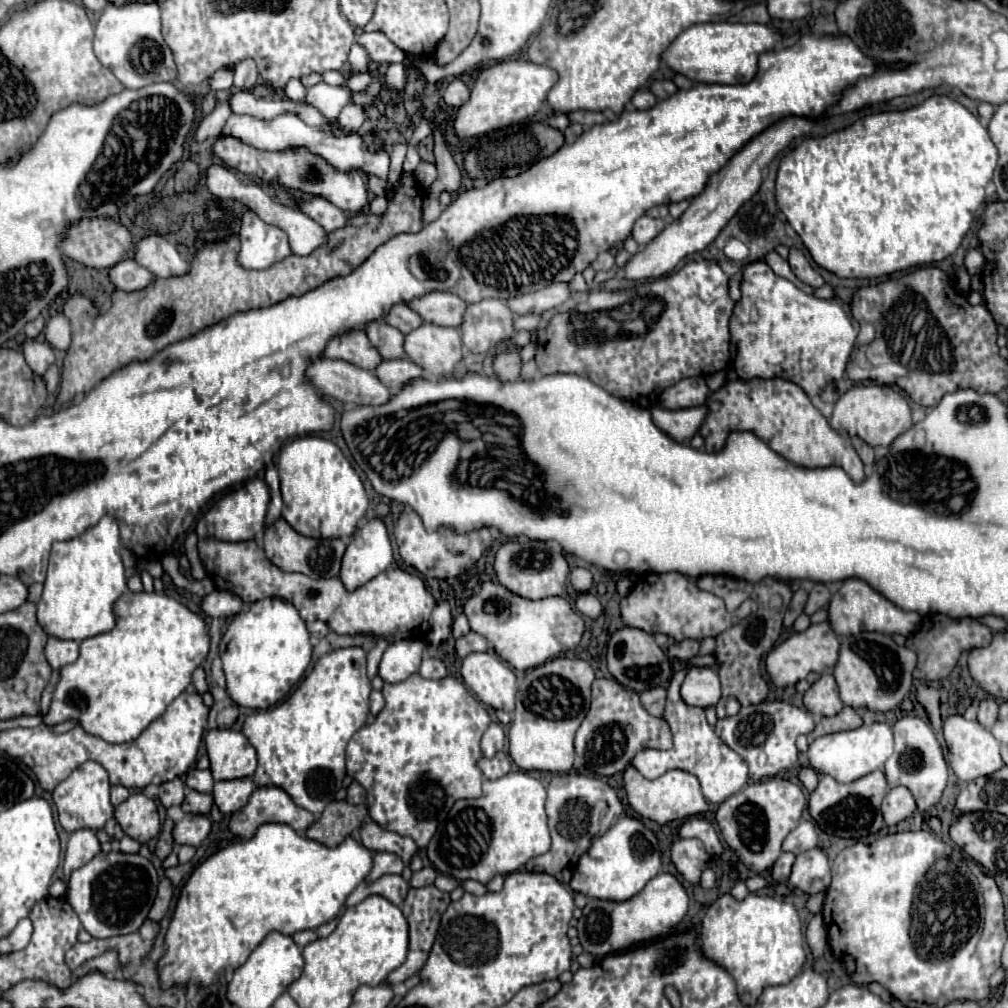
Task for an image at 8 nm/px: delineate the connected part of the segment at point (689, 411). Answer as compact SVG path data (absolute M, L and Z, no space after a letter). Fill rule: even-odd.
M705 406L683 408L683 410L665 410L665 408L651 410L655 424L661 430L667 430L667 434L671 434L671 438L675 438L677 442L685 442L693 438L693 434L703 424L703 414L707 414Z

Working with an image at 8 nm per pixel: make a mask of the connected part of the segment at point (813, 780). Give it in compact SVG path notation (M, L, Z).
M801 768L799 780L801 780L803 786L807 788L807 792L813 792L815 786L817 786L817 772L815 772L813 768Z

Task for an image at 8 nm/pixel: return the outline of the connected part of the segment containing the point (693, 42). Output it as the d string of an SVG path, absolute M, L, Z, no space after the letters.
M707 22L695 24L679 34L679 38L661 54L673 72L683 74L693 82L703 84L747 84L757 72L759 54L773 48L779 34L763 24L731 24L731 22Z

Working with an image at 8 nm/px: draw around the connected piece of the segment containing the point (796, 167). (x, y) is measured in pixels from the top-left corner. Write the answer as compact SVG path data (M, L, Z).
M931 96L923 104L909 108L909 110L891 110L891 112L877 112L861 118L851 128L833 132L823 138L807 138L803 140L795 150L791 150L779 164L777 174L777 206L785 214L787 222L793 226L793 230L801 236L805 248L809 250L811 258L825 270L837 274L839 278L879 278L887 276L905 268L923 266L939 262L947 256L951 256L965 234L969 232L975 212L985 200L985 186L993 176L993 170L997 166L997 148L991 142L987 130L979 124L977 116L973 116L965 106L959 102L947 98L947 96Z

